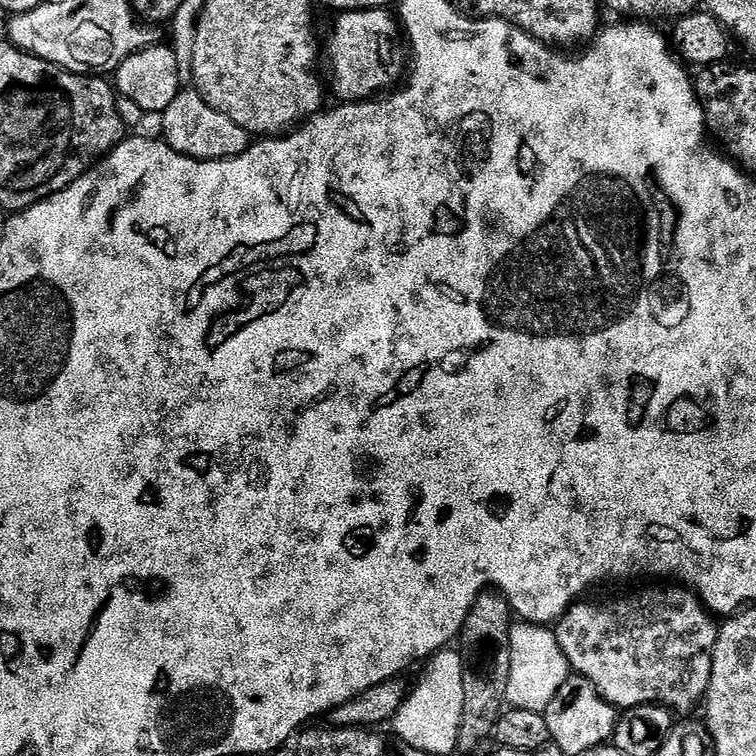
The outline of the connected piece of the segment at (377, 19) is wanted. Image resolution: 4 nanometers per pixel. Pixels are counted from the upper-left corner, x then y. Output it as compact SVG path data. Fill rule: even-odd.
M363 8L339 13L335 18L328 44L326 40L326 54L329 54L334 90L341 101L359 103L373 99L403 81L408 52L405 47L396 46L402 30L393 11L388 8Z

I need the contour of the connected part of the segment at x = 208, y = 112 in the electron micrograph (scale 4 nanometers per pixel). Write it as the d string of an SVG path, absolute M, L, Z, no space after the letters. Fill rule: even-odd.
M181 90L178 98L162 113L163 139L175 152L193 156L196 160L228 160L242 154L250 145L250 133L200 95L199 91Z

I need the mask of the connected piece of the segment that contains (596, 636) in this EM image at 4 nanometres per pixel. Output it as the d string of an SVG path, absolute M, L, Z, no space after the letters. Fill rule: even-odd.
M672 587L676 588L644 588L613 600L581 598L569 606L554 625L556 641L568 659L569 669L594 682L598 691L617 709L639 704L665 704L677 713L688 712L708 695L712 647L716 645L720 629L713 613L704 607L691 588Z

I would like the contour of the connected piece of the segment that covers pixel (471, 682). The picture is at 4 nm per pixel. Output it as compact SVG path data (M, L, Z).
M485 590L474 602L464 623L462 641L468 647L470 667L464 678L464 705L460 723L459 751L472 752L484 739L496 731L500 713L505 711L510 682L510 634L514 623L514 613L508 600L499 590Z

